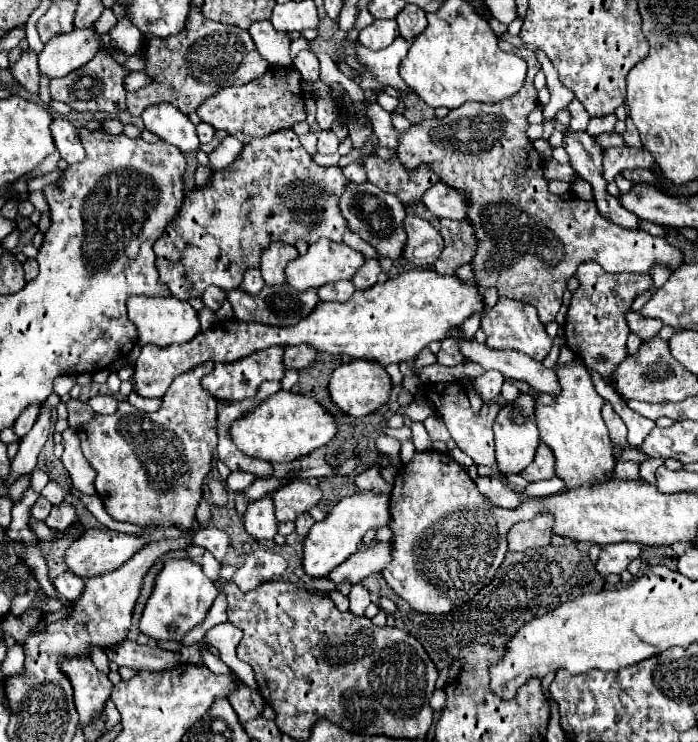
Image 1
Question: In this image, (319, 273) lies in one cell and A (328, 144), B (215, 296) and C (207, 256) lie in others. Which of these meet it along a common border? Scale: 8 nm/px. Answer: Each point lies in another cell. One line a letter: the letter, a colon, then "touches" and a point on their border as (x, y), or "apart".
A: apart
B: apart
C: touches (325, 239)

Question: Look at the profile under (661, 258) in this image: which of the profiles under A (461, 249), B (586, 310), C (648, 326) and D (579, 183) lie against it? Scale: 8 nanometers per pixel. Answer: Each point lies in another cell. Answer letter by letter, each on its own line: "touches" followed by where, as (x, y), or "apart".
A: touches (476, 238)
B: touches (607, 270)
C: apart
D: touches (581, 198)

